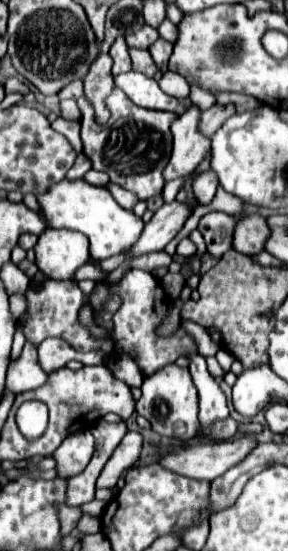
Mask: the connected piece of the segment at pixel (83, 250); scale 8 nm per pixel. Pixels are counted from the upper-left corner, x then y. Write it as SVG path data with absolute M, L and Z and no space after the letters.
M46 228L34 246L38 268L54 280L72 280L74 272L90 260L88 238L72 230Z

